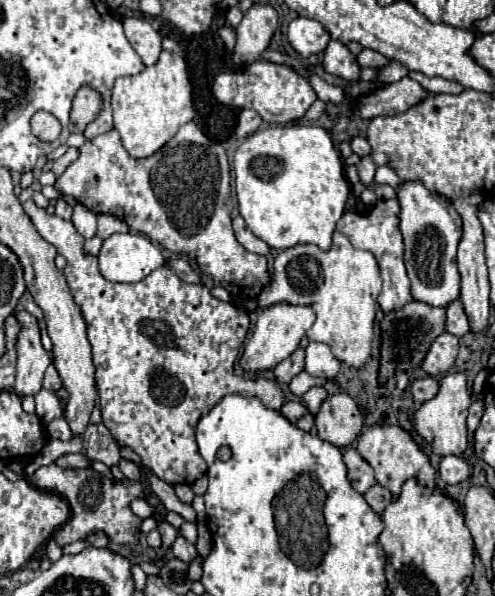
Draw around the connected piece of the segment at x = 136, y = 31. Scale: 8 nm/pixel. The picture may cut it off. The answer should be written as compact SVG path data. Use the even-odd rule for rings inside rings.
M126 18L124 32L126 32L126 38L130 38L130 44L134 46L138 56L142 58L142 62L146 66L154 66L162 52L163 37L159 31L144 18Z

